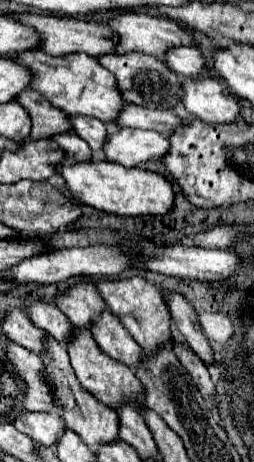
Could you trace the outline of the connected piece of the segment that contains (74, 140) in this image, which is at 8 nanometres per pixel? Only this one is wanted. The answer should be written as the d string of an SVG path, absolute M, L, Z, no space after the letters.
M74 132L68 134L54 134L52 140L56 140L56 144L64 150L66 154L66 164L74 164L74 162L86 162L92 158L92 150L90 146L76 136Z

